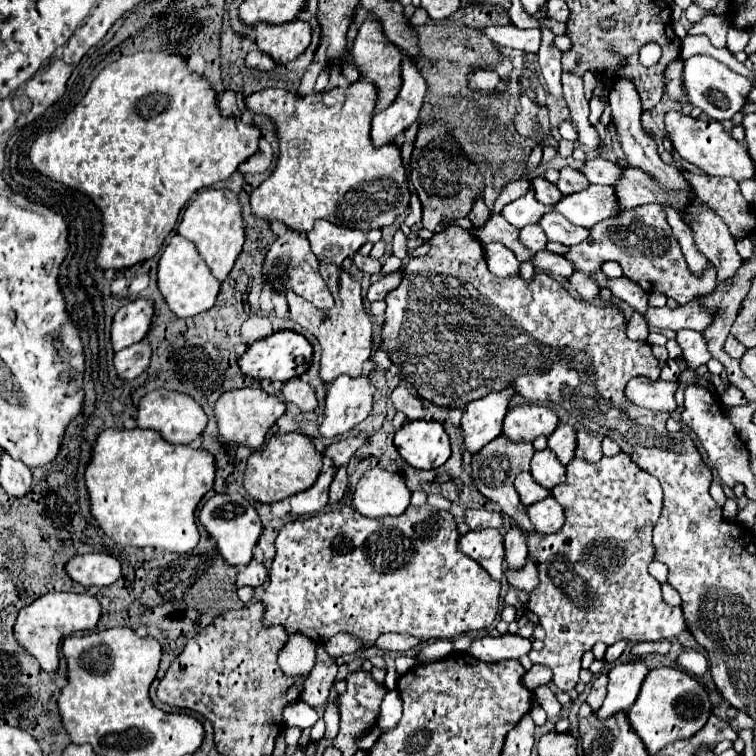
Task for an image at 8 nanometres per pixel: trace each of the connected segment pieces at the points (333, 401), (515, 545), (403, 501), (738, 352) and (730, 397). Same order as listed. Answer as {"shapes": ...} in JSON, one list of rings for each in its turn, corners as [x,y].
{"shapes":[[[[370,375],[336,377],[326,393],[324,421],[320,425],[320,433],[324,437],[336,437],[362,423],[372,411],[374,391],[376,387]]],[[[512,525],[508,533],[504,535],[504,549],[506,549],[506,563],[510,567],[522,567],[524,559],[528,555],[526,547],[526,535],[518,529],[518,525]]],[[[374,467],[358,481],[352,505],[366,517],[402,515],[410,505],[410,489],[400,473]]],[[[728,335],[728,339],[726,339],[726,343],[724,343],[724,351],[726,351],[726,353],[728,353],[730,357],[734,357],[734,359],[740,359],[740,357],[744,355],[744,351],[746,351],[746,347],[744,347],[742,343],[738,343],[734,335]]],[[[730,385],[720,399],[722,399],[724,405],[730,405],[730,407],[732,407],[732,405],[746,405],[746,403],[748,403],[748,401],[744,399],[744,393],[742,393],[738,387],[734,387],[734,385]]]]}

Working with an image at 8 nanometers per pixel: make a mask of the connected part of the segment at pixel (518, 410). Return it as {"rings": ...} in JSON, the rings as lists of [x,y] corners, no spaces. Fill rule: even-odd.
{"rings":[[[544,405],[512,407],[504,419],[502,433],[512,441],[534,441],[538,435],[550,435],[558,425],[558,415]]]}

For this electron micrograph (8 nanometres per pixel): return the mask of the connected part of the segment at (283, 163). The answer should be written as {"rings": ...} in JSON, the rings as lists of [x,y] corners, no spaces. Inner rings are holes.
{"rings":[[[366,79],[352,83],[348,89],[336,87],[334,91],[310,97],[298,97],[296,93],[284,89],[266,89],[246,97],[246,105],[252,111],[268,115],[276,123],[280,139],[280,159],[276,169],[258,189],[252,191],[250,203],[254,215],[260,215],[262,219],[278,219],[298,233],[312,231],[316,219],[326,219],[340,227],[356,227],[364,231],[392,225],[394,219],[408,209],[410,191],[400,147],[396,143],[388,143],[380,149],[372,145],[370,121],[374,115],[376,97],[376,85]],[[324,95],[332,97],[334,103],[328,105]]]}

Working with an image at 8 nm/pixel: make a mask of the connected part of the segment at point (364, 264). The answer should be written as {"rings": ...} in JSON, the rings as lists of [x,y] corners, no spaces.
{"rings":[[[356,253],[354,257],[354,263],[356,263],[356,267],[360,269],[360,271],[364,271],[364,273],[370,273],[372,275],[372,271],[380,271],[382,269],[382,263],[378,261],[378,259],[372,259],[372,257],[362,257],[360,253]]]}

